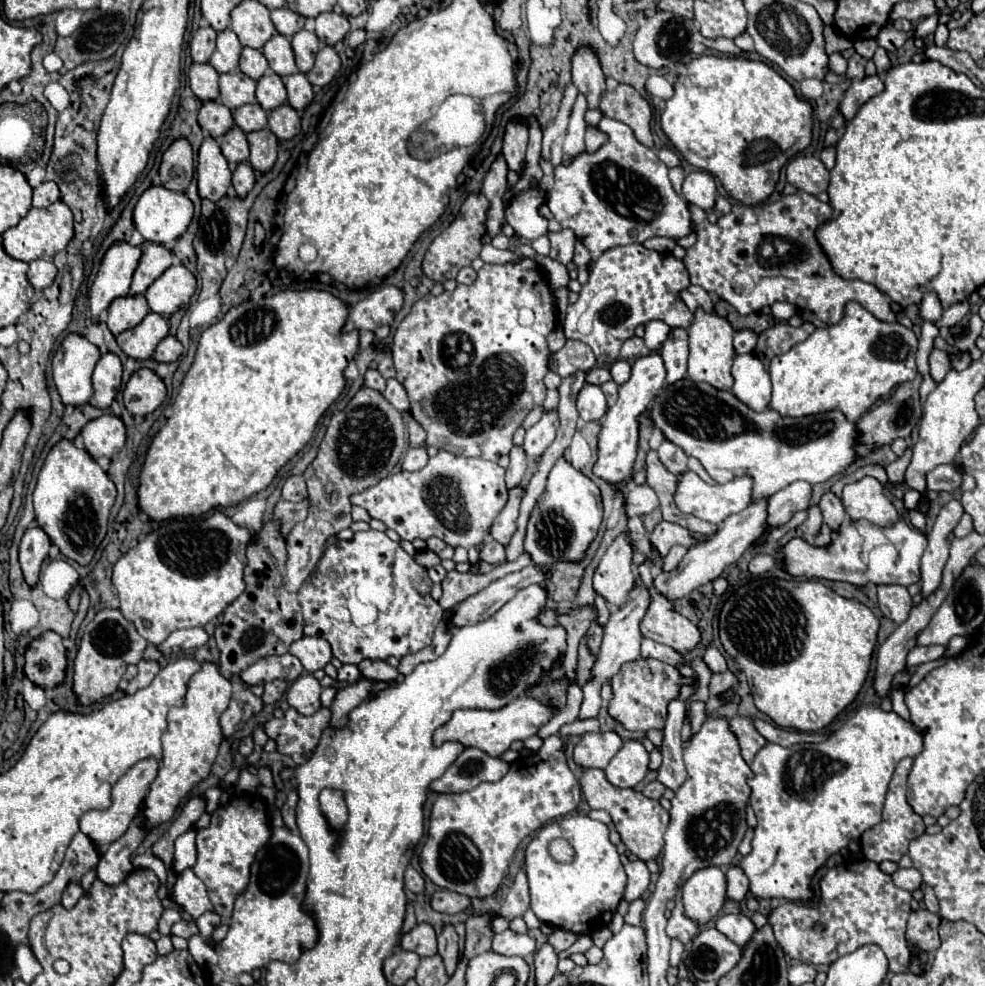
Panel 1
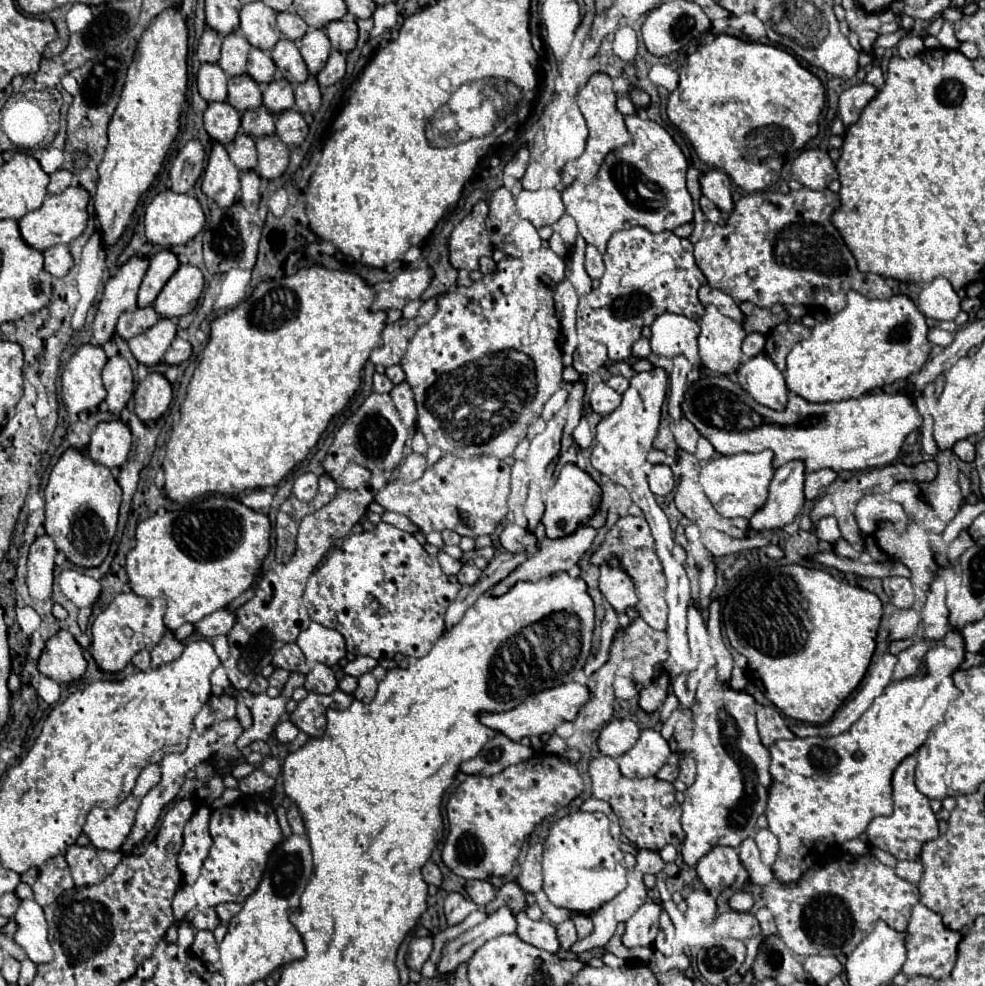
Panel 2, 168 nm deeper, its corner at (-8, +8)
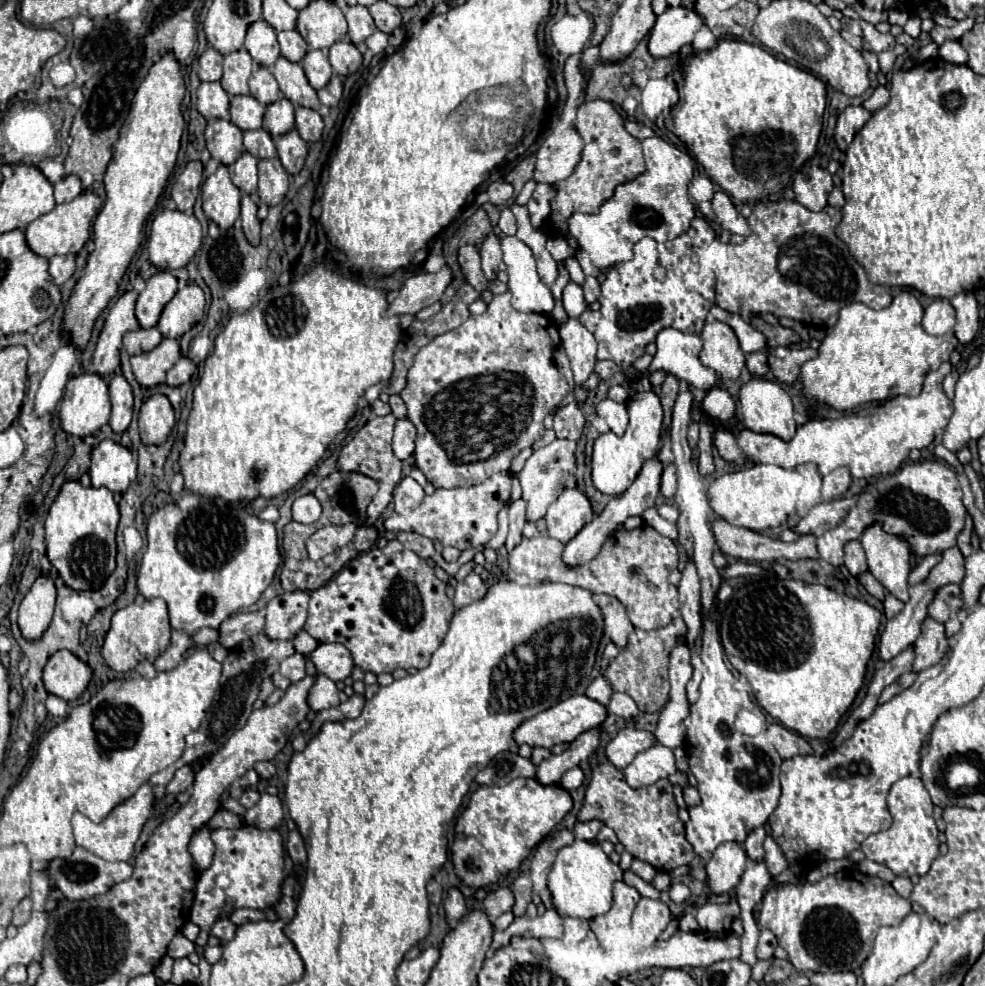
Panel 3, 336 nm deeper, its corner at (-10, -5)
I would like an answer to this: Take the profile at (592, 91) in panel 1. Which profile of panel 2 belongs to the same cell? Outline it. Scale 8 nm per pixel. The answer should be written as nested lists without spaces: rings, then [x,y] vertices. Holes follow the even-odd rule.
[[[596,71],[594,75],[590,75],[590,79],[586,81],[586,85],[580,89],[578,93],[578,107],[580,107],[580,113],[584,115],[586,119],[586,125],[588,125],[588,139],[586,139],[586,147],[582,151],[582,155],[574,161],[574,165],[578,167],[580,175],[578,179],[580,181],[592,181],[598,165],[602,163],[604,155],[618,147],[618,145],[624,145],[630,141],[630,135],[624,127],[624,121],[622,121],[622,115],[616,111],[616,93],[613,91],[613,81],[610,75],[602,73],[602,71]]]

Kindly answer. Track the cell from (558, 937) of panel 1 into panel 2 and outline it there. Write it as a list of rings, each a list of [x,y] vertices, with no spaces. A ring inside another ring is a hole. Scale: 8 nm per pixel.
[[[574,915],[574,927],[578,937],[586,937],[592,931],[592,919],[588,915]]]

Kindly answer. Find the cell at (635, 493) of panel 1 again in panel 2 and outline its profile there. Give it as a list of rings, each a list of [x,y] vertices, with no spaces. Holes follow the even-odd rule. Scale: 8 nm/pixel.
[[[654,465],[648,473],[648,483],[650,483],[650,491],[656,495],[656,497],[666,497],[672,493],[676,481],[674,481],[674,475],[670,471],[668,465]]]

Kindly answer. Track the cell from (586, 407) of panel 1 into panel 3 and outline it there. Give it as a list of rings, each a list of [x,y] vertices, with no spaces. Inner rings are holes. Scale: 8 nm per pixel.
[[[602,400],[598,406],[596,406],[596,412],[598,416],[602,416],[610,430],[616,434],[616,436],[622,436],[626,426],[628,426],[628,412],[626,412],[626,404],[618,404],[614,400]]]

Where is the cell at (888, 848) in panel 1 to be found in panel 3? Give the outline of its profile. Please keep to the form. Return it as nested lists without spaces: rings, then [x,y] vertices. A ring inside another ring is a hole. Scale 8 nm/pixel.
[[[918,776],[900,778],[888,792],[888,810],[892,814],[892,826],[884,832],[868,836],[862,844],[862,852],[866,854],[868,860],[888,866],[896,876],[904,876],[904,878],[924,876],[928,872],[928,868],[932,866],[932,860],[938,856],[938,844],[940,842],[938,842],[938,828],[936,828],[934,818],[932,818],[932,800],[930,800],[922,780]]]

